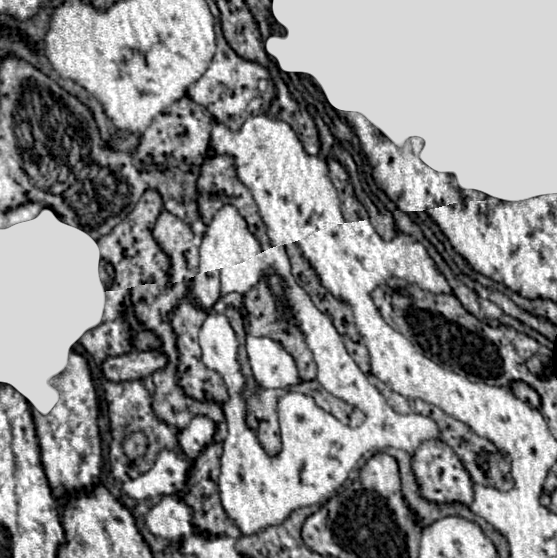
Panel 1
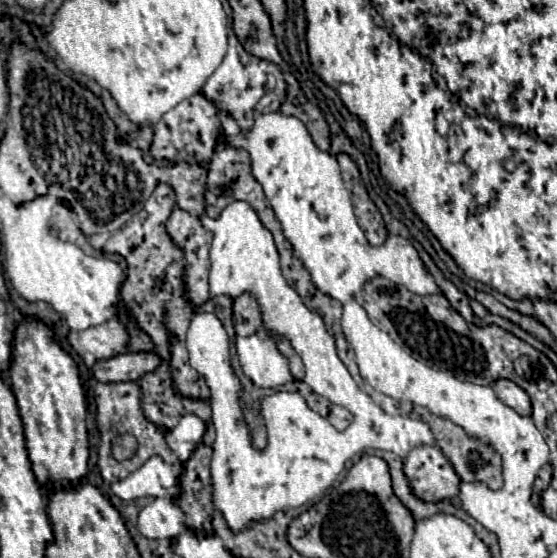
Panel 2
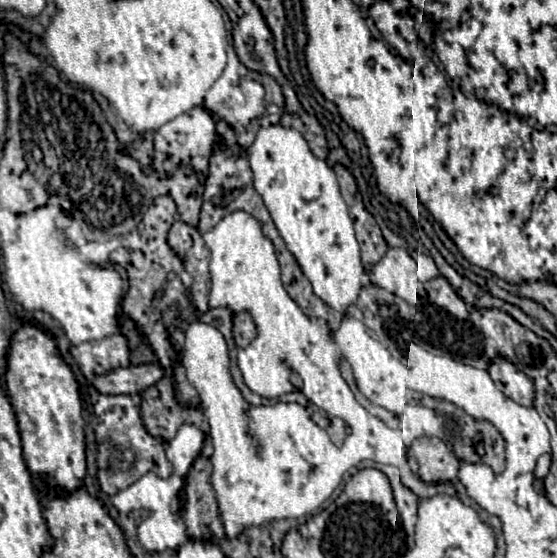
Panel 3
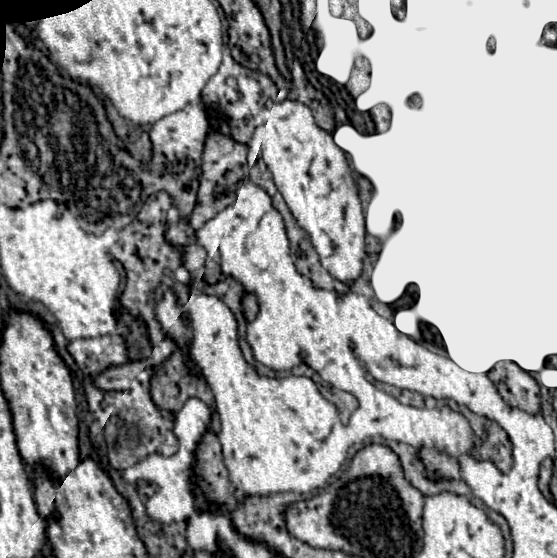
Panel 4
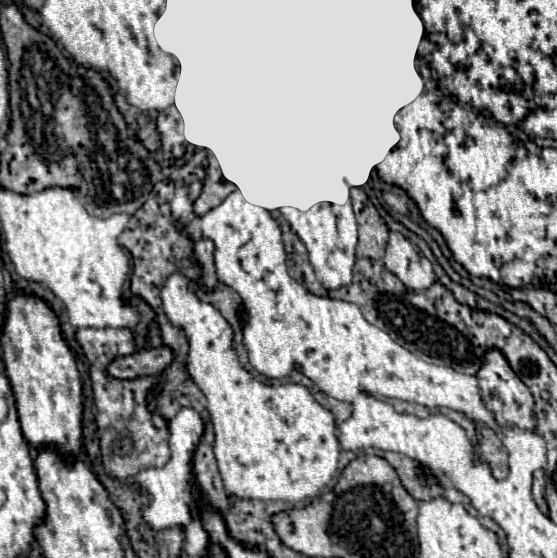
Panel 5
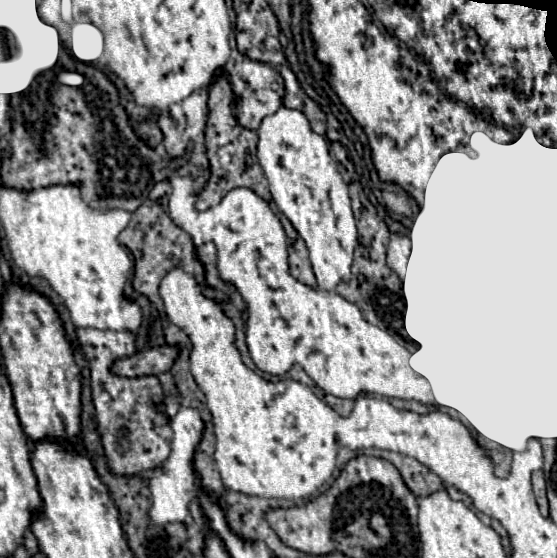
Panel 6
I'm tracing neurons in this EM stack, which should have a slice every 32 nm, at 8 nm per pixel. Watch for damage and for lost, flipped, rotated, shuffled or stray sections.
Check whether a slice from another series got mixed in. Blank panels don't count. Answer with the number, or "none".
none

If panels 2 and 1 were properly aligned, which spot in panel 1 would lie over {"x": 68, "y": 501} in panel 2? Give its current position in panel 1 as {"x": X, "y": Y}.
{"x": 79, "y": 498}

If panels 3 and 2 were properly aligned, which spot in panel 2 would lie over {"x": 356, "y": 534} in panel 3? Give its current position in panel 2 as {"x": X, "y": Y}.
{"x": 357, "y": 521}

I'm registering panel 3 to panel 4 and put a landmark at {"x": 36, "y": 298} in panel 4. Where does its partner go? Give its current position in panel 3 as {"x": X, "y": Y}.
{"x": 41, "y": 300}

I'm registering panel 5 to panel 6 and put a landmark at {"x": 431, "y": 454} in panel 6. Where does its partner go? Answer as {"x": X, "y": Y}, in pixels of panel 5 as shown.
{"x": 431, "y": 454}

